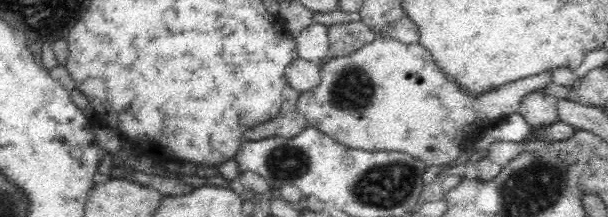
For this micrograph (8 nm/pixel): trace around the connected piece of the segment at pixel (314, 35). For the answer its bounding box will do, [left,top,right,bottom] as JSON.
[294,23,329,63]

